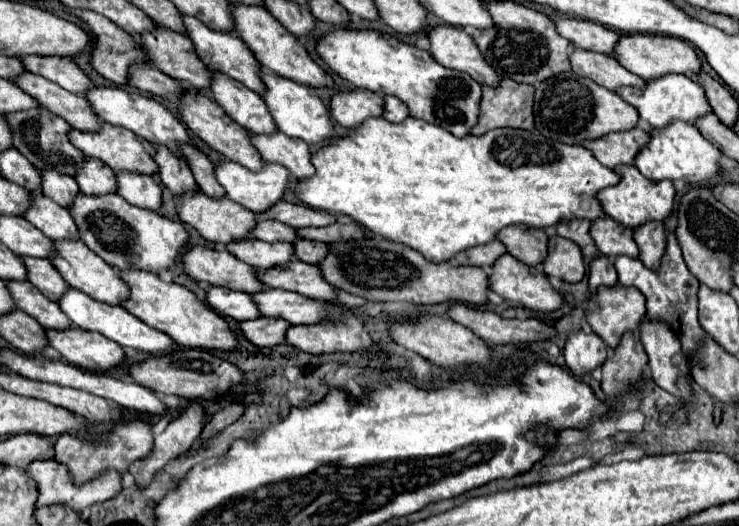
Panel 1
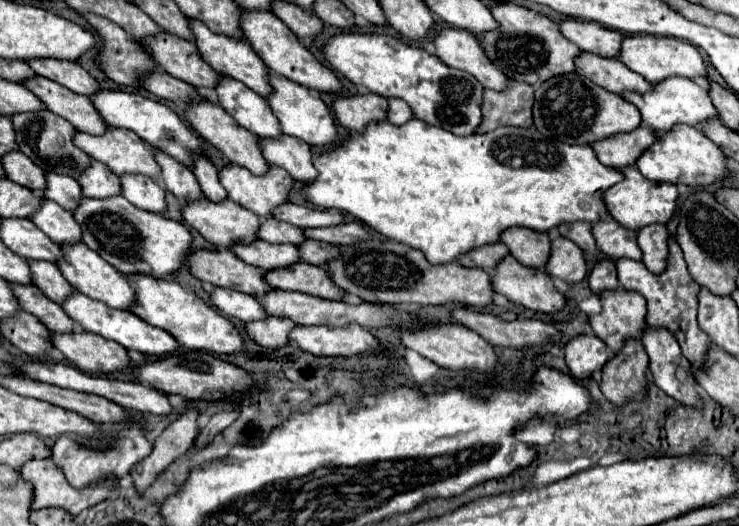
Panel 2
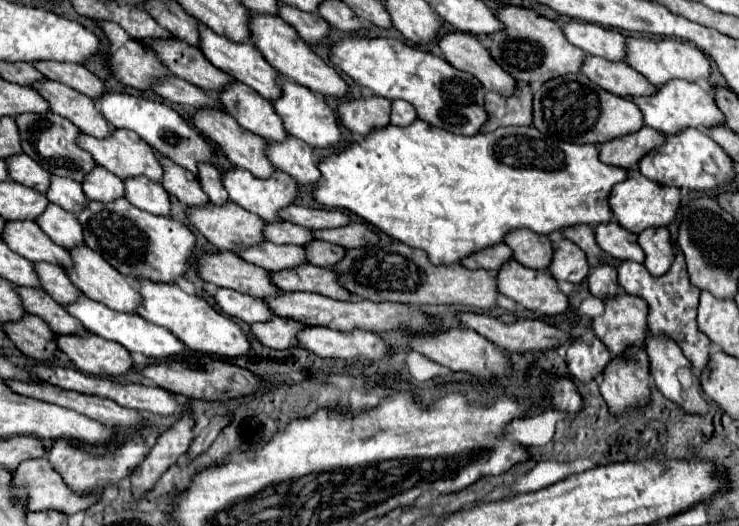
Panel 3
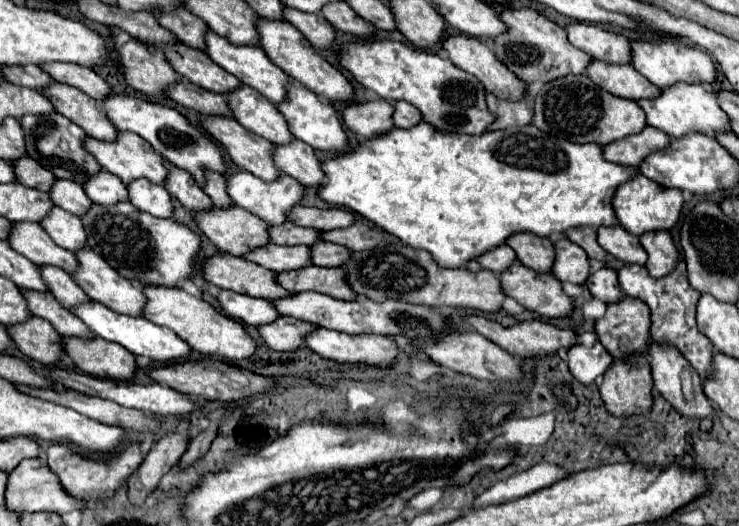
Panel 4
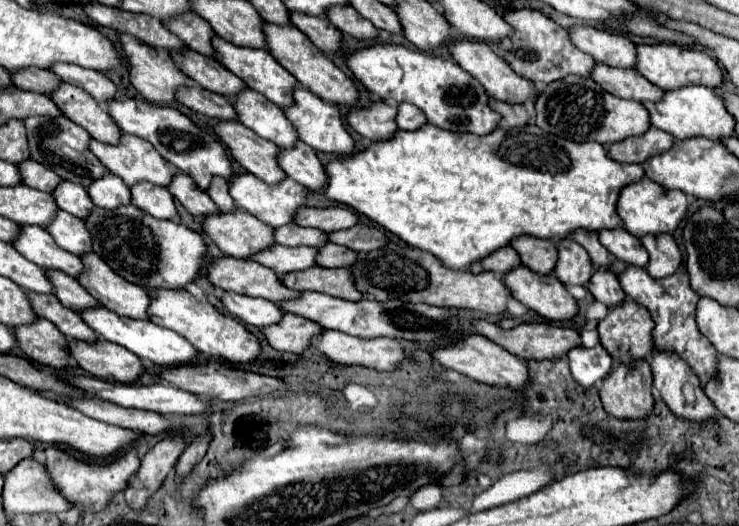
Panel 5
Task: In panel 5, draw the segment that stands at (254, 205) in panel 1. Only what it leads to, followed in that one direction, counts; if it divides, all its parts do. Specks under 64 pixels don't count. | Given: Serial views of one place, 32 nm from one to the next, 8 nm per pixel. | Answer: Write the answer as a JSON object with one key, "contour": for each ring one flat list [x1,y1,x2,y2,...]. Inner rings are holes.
{"contour":[[242,174,242,176,234,176,230,180,230,196,234,198,234,202,238,204,238,208,250,212,252,216,256,216,258,220,262,220,264,224,270,224,272,228,280,228,284,224,294,222,296,210,300,206,304,206,306,196,308,196,308,188,300,186,298,182,294,182,292,178,286,178,284,182,280,182,280,186,270,186,266,182,260,182,256,176,252,174]]}

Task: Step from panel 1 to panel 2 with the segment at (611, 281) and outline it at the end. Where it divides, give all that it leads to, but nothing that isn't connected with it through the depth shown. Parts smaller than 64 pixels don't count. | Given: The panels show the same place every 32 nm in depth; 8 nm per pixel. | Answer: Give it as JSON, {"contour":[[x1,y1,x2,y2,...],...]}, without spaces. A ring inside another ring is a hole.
{"contour":[[602,260,598,262,590,276,588,276,588,284,590,284,590,290,600,296,602,292,612,292,612,290,618,290,620,284,618,284,618,278,616,278,616,266,610,262,610,260]]}

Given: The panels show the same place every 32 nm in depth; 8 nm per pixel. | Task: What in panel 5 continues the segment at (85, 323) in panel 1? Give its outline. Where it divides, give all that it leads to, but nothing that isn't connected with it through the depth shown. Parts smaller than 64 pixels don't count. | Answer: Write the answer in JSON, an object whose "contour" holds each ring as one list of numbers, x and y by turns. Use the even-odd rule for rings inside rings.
{"contour":[[100,306,100,308,92,308,92,310,84,310,80,312,80,316,84,318,84,322,102,338,114,344,124,346,126,350,134,352,140,358,148,358,150,362,164,366,164,368,174,368,174,366,184,366,184,364,192,364,192,360,198,356,198,350,184,340,180,334,172,332,172,330,164,330,160,326,156,326,154,322,146,322,146,320,132,320,132,318,124,318,124,316,116,316,114,312,110,312,108,308]]}

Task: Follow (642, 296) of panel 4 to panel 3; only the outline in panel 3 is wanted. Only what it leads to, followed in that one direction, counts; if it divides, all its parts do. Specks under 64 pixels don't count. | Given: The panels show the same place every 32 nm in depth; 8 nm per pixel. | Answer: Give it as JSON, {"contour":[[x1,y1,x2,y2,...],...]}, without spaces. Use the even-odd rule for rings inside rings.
{"contour":[[674,246,674,250,676,250,676,260,674,260,672,268,664,276,654,278,654,276,650,276,650,272,646,270,644,264,622,262,620,268,618,268,618,284,624,288,626,294,640,296,640,298,644,298,648,302,648,308,650,308,648,328,650,328,650,332,654,336,664,334,664,336,672,338,680,346,684,356,692,362,692,368,698,374,702,374,708,368,708,358,710,358,712,344,710,344,708,336,704,336,696,326,696,308,698,308,700,290,692,288,692,284,688,280,686,264,684,264,684,256,682,256,680,248]]}

